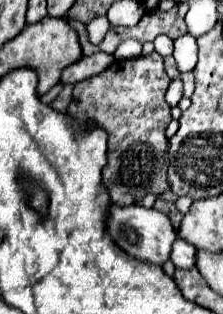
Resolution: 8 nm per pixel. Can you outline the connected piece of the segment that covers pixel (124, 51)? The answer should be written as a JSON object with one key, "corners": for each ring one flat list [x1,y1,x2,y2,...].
{"corners":[[134,39,122,42,114,53,116,60,127,60,137,58,141,55,142,44]]}

